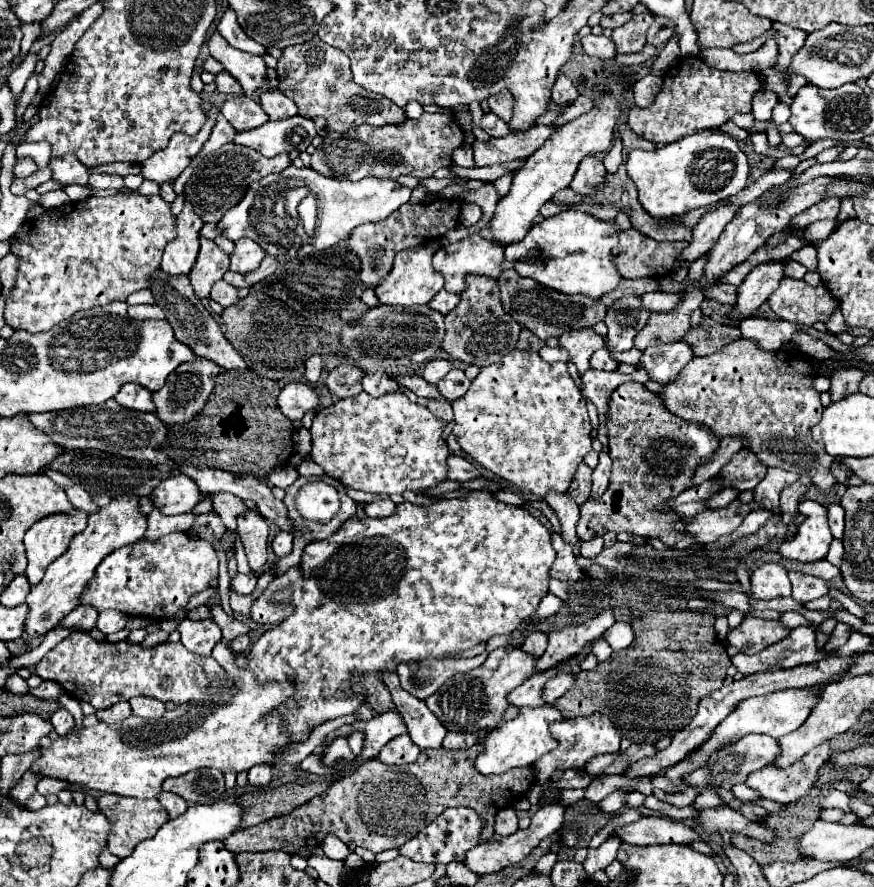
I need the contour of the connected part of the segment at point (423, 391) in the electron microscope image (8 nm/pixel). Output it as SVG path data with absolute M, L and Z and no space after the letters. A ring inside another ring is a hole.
M398 375L394 377L398 383L406 385L408 389L412 389L418 397L428 397L428 399L440 399L440 401L446 401L446 397L436 389L436 385L430 385L426 383L420 375Z

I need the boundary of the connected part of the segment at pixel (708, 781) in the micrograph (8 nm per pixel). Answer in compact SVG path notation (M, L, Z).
M746 735L744 739L740 739L740 743L732 745L732 747L726 747L724 751L718 751L714 759L710 759L700 771L694 771L690 775L690 785L702 785L702 787L724 787L730 791L732 785L736 783L744 783L746 777L752 773L752 771L758 771L770 763L774 763L780 755L780 745L774 737L770 735Z

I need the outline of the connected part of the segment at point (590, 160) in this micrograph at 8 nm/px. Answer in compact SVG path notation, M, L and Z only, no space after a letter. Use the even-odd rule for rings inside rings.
M594 153L586 155L578 165L578 171L574 173L574 179L572 179L570 187L578 193L594 191L602 183L604 173L606 173L606 169L604 169L602 159L598 159Z

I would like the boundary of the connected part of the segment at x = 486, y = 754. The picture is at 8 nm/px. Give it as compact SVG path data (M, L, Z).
M542 705L536 709L526 709L526 707L520 709L520 715L516 719L504 721L500 727L486 733L486 737L482 739L484 751L478 753L478 757L474 761L476 771L482 775L500 775L500 773L506 773L516 767L530 767L544 753L556 749L556 741L552 739L550 731L548 731L548 723L554 723L560 719L562 719L560 711L556 711L550 705Z

